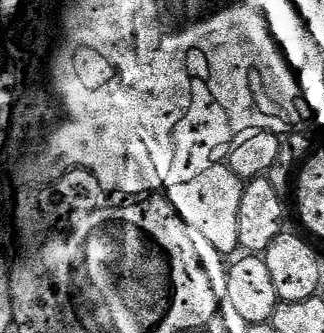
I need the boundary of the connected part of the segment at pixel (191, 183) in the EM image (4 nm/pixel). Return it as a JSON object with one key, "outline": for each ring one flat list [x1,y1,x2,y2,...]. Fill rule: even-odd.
{"outline":[[224,163,217,164,214,168,191,177,190,180,183,180,174,183,168,189,167,198,188,224,198,228,200,232,206,232,210,238,216,238,218,241,225,240,228,236,236,237,241,232,241,207,247,185,245,180,237,176]]}

